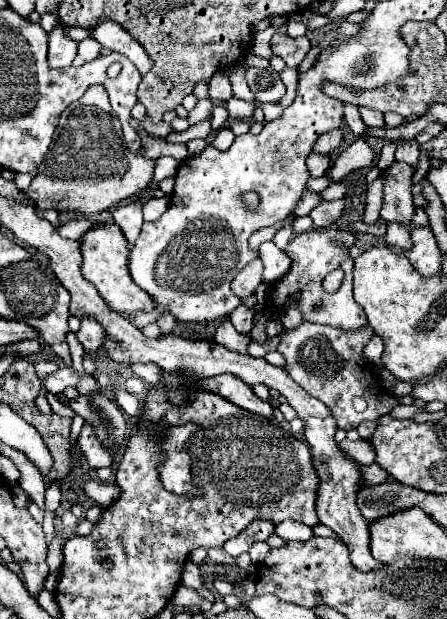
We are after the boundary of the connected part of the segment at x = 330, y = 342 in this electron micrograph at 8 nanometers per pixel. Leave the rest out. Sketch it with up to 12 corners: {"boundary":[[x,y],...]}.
{"boundary":[[302,322],[282,330],[284,370],[322,400],[338,430],[378,420],[398,404],[366,380],[354,332]]}

